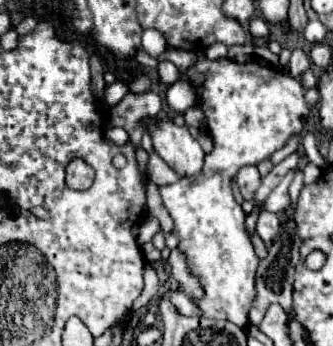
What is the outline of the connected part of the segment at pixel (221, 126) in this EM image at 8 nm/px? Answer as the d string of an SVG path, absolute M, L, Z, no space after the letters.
M197 52L195 62L185 72L181 72L179 78L191 82L193 86L201 86L197 88L199 108L207 118L207 128L215 146L213 146L213 152L205 156L205 166L199 176L181 178L177 184L161 186L159 192L165 208L169 210L175 222L175 232L179 236L179 250L185 254L187 270L199 280L205 292L201 298L191 298L191 300L199 306L201 316L229 320L229 322L235 322L235 326L239 326L241 330L245 330L249 324L249 310L257 294L255 272L259 266L259 256L255 254L251 232L245 226L245 212L231 194L229 180L237 174L239 168L253 162L259 164L261 160L269 158L275 150L283 148L283 144L289 140L291 134L297 134L303 130L303 124L309 116L309 106L305 102L305 88L301 86L299 80L295 80L287 72L279 72L277 68L263 66L253 60L235 62L235 60L229 60L227 56L209 60L205 52Z

